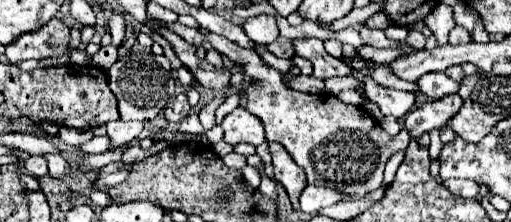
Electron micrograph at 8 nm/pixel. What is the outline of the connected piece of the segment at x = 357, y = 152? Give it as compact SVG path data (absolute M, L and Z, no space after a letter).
M161 21L161 24L168 24L171 30L175 30L179 36L183 36L187 42L195 46L207 42L221 56L243 62L245 74L257 80L245 86L245 94L247 94L245 108L265 124L267 142L281 144L291 154L291 158L305 170L307 184L341 188L343 192L357 192L355 198L361 198L383 184L383 170L391 154L409 146L409 136L405 136L405 130L401 130L399 136L391 138L379 126L379 122L373 120L359 106L345 104L329 94L307 94L307 92L291 90L289 86L283 84L275 68L261 64L261 56L255 50L239 48L237 44L229 42L225 36L201 34L199 28L187 28L179 22Z

